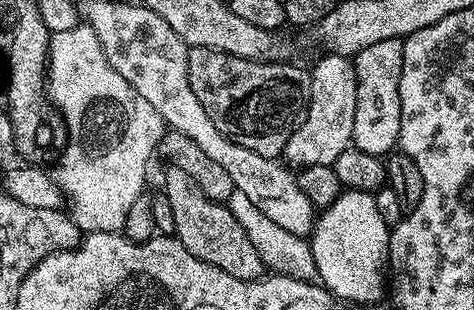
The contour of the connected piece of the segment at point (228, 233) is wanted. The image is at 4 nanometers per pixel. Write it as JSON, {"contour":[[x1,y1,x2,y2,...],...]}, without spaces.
{"contour":[[168,166,166,170,163,179,167,184,161,187,161,191,162,194,169,197,169,209,173,209,174,238,179,239,181,245,185,245,185,249,189,249,189,253,193,253,193,257,229,273,229,277,237,277,241,281,264,278,265,268,261,261,261,253,257,253,257,249,253,249,253,241,249,241,249,237,245,233,245,229,241,229,237,217,233,217,230,206,227,203,218,203,205,197,205,193,201,193,201,189,196,187,195,182,189,177,189,173,181,173,181,169,172,166]]}

